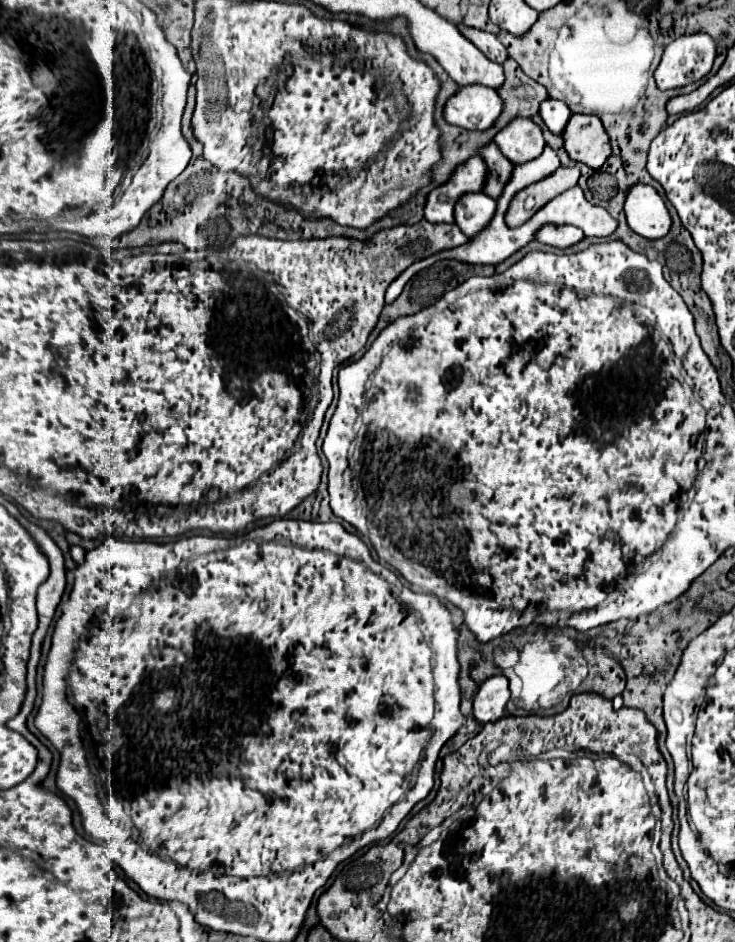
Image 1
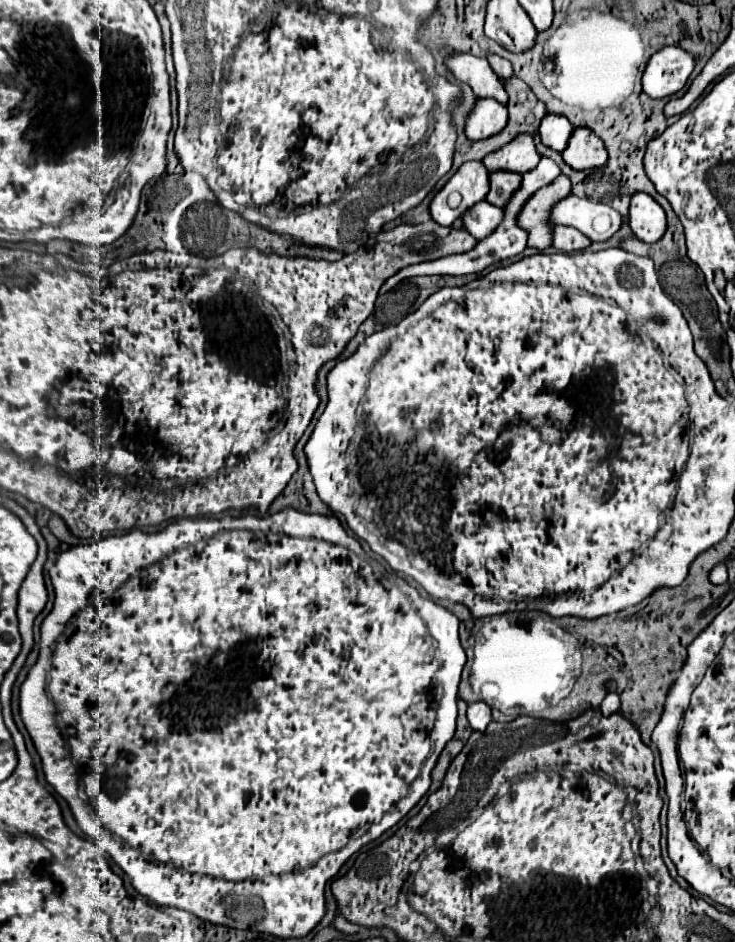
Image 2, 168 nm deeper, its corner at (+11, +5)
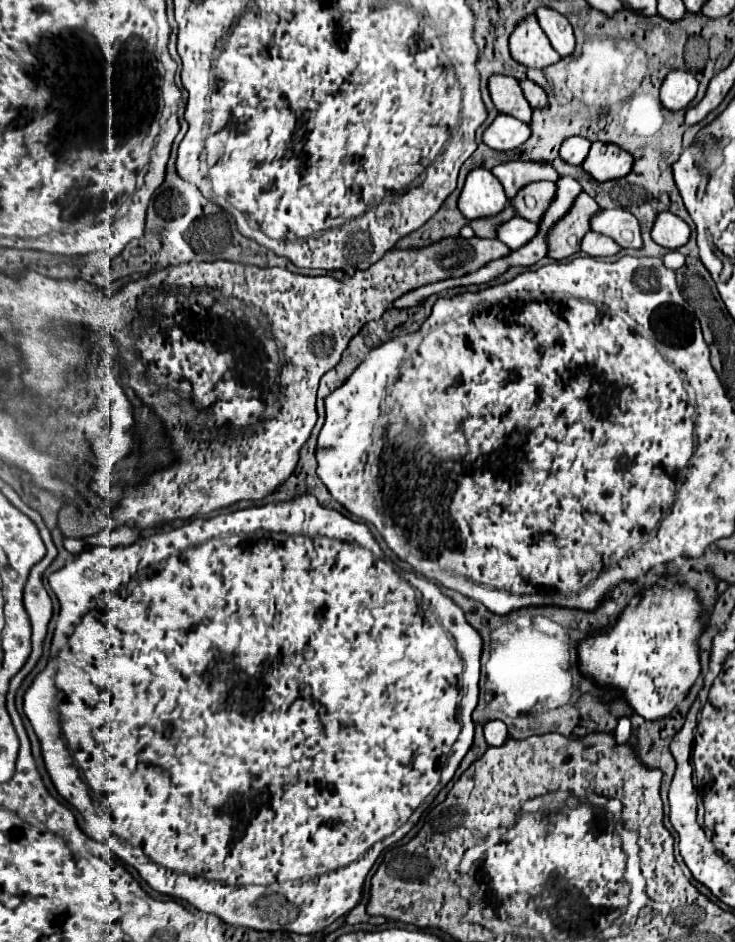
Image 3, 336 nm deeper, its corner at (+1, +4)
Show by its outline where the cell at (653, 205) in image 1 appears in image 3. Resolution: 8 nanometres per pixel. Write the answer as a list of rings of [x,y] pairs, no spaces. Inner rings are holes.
[[[659,212],[655,216],[651,236],[659,246],[675,250],[689,240],[689,234],[691,234],[689,226],[679,216],[671,212]]]

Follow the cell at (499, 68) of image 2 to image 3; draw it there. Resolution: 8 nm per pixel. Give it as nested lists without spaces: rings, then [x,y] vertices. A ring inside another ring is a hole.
[[[521,78],[521,88],[523,88],[523,94],[527,98],[527,102],[533,106],[533,108],[543,108],[547,106],[547,96],[543,92],[543,88],[539,88],[535,82],[531,82],[529,78]]]

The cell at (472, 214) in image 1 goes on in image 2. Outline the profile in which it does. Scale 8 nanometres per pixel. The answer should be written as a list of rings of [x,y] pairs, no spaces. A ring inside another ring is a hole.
[[[483,201],[475,205],[471,211],[467,211],[467,215],[463,215],[465,229],[477,239],[485,239],[499,227],[499,223],[503,221],[503,215],[505,215],[503,209],[491,207],[491,203]]]

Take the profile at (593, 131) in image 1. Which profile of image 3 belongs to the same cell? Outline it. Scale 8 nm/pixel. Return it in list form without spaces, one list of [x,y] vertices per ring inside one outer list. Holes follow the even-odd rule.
[[[593,142],[591,150],[583,162],[583,170],[589,172],[595,180],[615,180],[629,174],[633,158],[629,152],[621,150],[617,144]]]

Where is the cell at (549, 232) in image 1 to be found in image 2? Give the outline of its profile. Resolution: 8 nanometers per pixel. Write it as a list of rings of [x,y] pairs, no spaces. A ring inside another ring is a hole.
[[[555,225],[555,239],[553,239],[553,247],[555,249],[561,249],[561,251],[583,251],[589,245],[591,245],[591,239],[585,237],[575,227]]]

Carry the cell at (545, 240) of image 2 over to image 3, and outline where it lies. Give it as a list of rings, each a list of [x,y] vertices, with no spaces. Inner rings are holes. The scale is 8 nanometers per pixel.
[[[581,192],[577,200],[573,202],[573,208],[551,226],[549,236],[547,236],[547,256],[553,260],[563,260],[575,252],[579,252],[579,242],[585,232],[589,232],[589,218],[599,212],[601,208],[597,202]]]

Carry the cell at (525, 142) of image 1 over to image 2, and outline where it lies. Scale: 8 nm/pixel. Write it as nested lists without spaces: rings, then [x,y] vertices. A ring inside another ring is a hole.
[[[519,135],[515,143],[509,143],[507,147],[501,147],[499,151],[487,155],[483,159],[485,167],[489,171],[513,171],[513,173],[527,173],[535,169],[541,155],[535,149],[535,143],[529,135]]]

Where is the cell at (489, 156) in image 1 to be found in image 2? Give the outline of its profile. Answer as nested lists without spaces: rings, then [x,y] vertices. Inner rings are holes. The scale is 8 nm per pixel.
[[[497,171],[491,173],[491,189],[487,195],[487,201],[495,207],[505,207],[509,203],[509,199],[513,197],[515,191],[519,191],[521,187],[521,175],[519,173],[507,173],[507,171]]]

